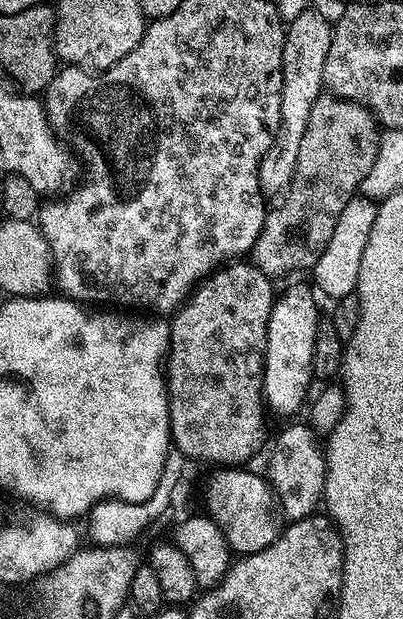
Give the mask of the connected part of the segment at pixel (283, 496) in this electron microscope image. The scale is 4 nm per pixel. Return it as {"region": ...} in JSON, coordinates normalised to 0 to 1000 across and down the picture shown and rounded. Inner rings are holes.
{"region":[[[764,685],[747,688],[717,688],[687,708],[687,722],[677,727],[677,735],[667,740],[667,766],[663,777],[692,813],[692,824],[710,830],[717,843],[737,843],[744,837],[764,837],[779,829],[784,817],[794,819],[801,811],[806,795],[806,735],[801,721],[789,703],[777,700],[777,693]]]}

